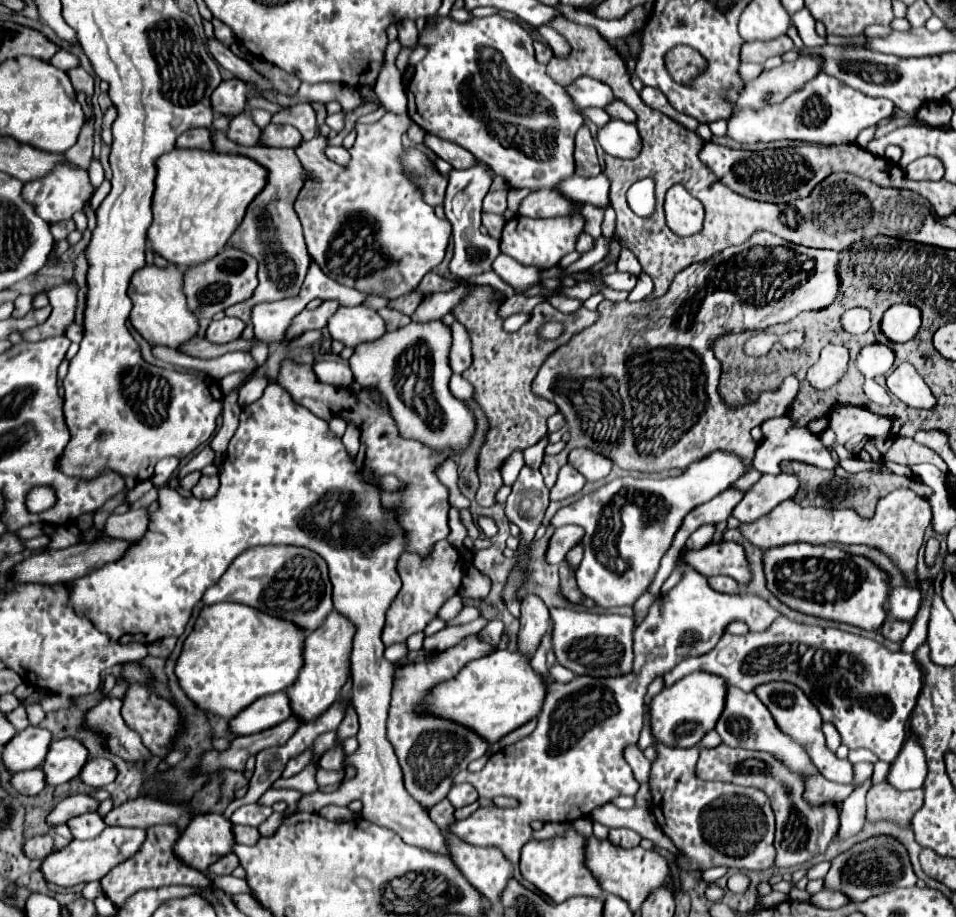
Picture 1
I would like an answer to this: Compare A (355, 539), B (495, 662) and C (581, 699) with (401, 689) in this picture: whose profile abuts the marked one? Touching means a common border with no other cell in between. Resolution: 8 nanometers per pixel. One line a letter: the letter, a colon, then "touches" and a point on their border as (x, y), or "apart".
A: touches (394, 748)
B: touches (449, 719)
C: touches (457, 773)

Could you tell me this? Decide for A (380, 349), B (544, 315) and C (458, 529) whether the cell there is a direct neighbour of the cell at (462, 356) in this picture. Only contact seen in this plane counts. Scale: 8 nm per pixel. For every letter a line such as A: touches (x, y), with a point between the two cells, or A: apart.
A: touches (449, 351)
B: touches (469, 342)
C: apart

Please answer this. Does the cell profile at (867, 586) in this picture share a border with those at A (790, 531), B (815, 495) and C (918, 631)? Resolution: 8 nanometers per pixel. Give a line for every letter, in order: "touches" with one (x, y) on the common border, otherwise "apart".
A: touches (801, 541)
B: apart
C: apart

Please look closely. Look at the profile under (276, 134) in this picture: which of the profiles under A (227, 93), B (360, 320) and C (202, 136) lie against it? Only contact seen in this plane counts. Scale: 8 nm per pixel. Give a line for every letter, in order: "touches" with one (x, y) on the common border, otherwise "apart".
A: apart
B: apart
C: apart

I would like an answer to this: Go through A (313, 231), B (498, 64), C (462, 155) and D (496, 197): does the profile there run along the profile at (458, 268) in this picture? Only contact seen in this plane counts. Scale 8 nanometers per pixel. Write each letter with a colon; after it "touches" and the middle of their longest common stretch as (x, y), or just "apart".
A: touches (450, 225)
B: touches (485, 162)
C: touches (466, 167)
D: touches (482, 201)

